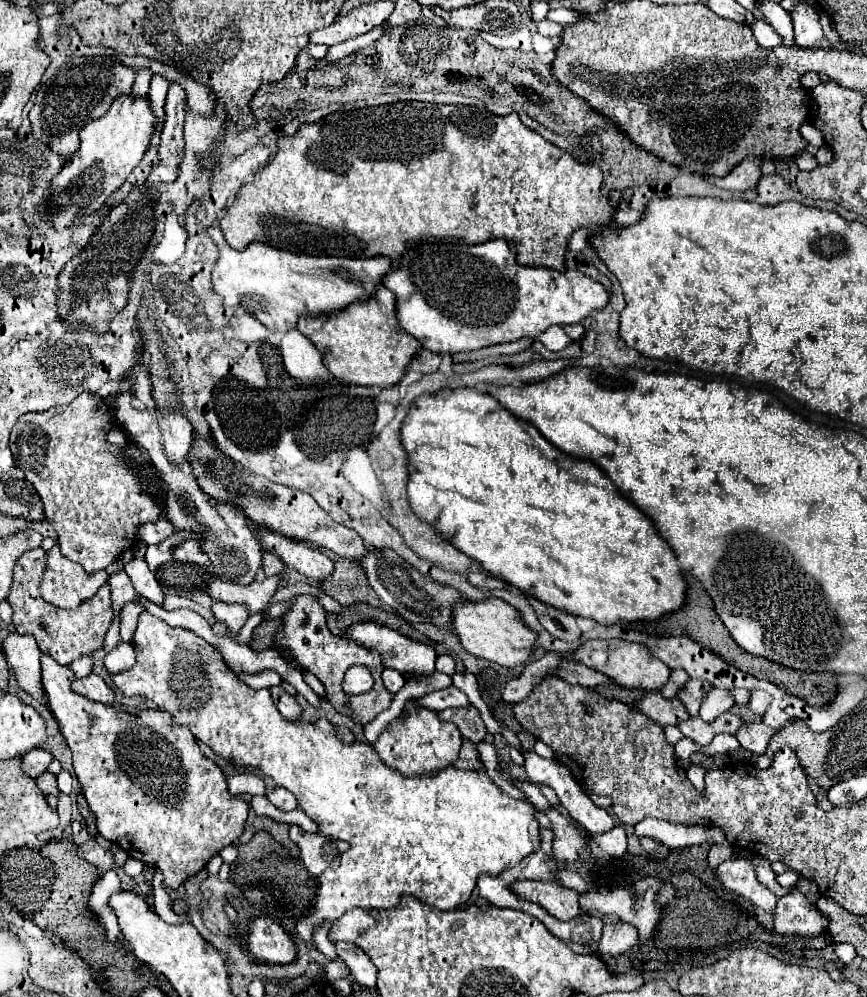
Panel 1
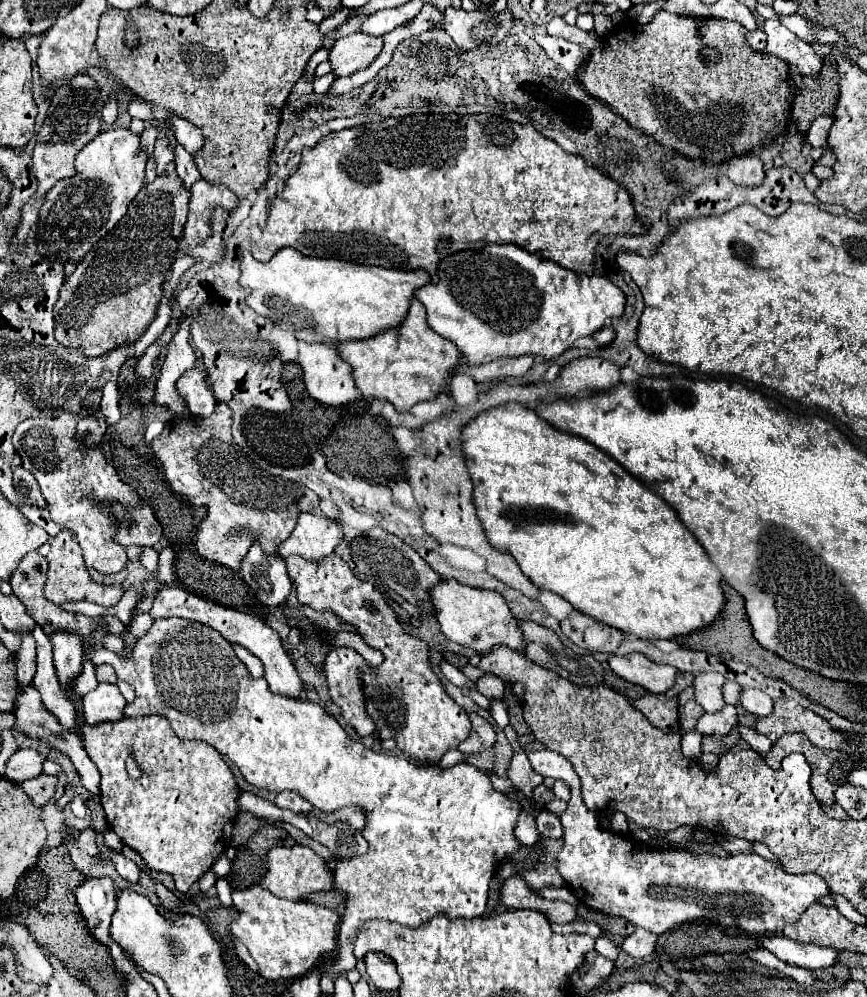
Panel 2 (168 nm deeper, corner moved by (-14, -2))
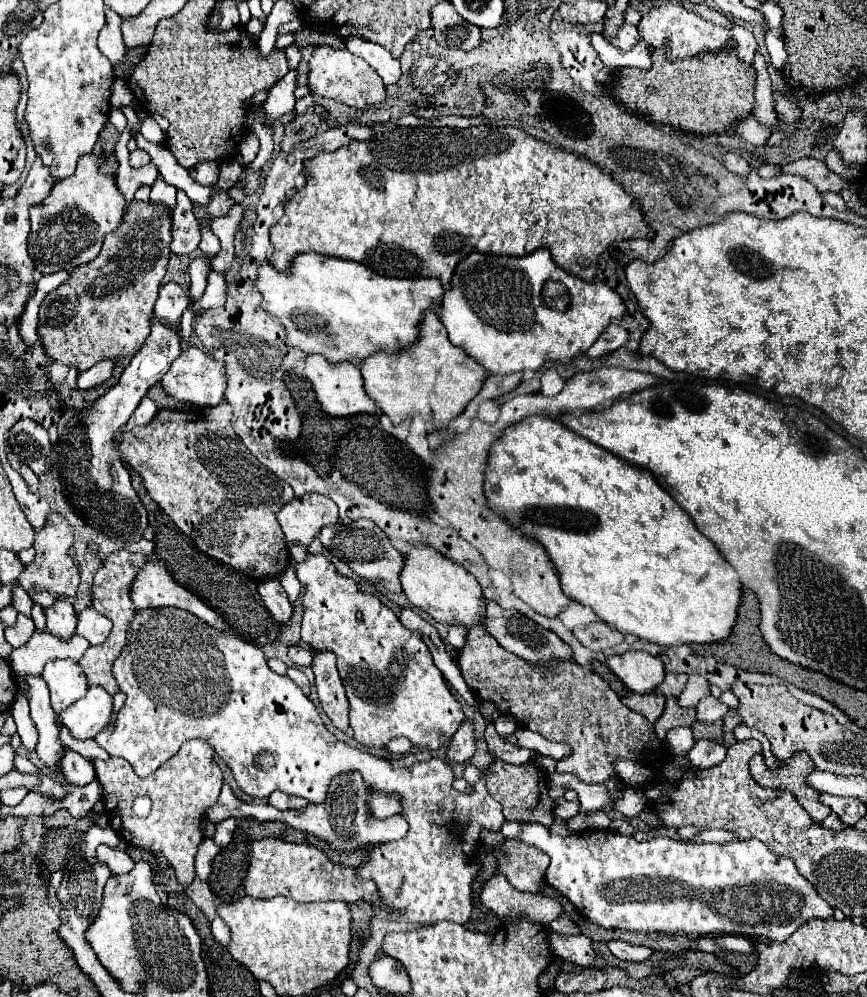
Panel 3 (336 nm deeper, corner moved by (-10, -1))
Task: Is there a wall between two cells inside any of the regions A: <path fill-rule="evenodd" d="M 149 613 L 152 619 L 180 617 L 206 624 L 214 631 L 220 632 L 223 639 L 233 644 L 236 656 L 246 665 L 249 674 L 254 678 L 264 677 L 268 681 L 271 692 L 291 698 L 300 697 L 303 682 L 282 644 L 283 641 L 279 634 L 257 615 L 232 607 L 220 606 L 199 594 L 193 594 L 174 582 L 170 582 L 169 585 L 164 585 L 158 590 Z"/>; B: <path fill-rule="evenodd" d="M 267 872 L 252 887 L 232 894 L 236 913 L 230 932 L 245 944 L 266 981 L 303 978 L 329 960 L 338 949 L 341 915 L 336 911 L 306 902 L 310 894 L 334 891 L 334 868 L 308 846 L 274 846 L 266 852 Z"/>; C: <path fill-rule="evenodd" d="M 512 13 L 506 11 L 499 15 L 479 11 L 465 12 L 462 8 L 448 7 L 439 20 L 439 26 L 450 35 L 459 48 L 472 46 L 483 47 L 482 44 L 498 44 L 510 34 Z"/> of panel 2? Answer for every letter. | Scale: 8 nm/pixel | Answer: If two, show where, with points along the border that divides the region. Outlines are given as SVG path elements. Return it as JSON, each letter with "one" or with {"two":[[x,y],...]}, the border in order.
{"A":{"two":[[233,645],[238,644],[245,647],[263,663],[263,676]]},"B":{"two":[[257,883],[279,897],[304,901]]},"C":"one"}

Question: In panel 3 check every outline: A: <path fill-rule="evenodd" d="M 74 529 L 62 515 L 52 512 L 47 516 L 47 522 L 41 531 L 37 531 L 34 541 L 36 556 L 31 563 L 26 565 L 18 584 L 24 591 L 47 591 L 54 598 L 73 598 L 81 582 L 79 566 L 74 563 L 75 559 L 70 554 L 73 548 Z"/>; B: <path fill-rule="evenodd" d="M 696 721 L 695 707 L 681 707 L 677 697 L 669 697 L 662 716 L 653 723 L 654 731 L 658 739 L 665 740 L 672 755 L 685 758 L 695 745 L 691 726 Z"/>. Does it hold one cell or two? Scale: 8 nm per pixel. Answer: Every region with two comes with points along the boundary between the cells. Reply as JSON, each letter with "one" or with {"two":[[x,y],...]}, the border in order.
{"A":"one","B":{"two":[[690,727],[675,726],[665,735],[665,739]]}}

